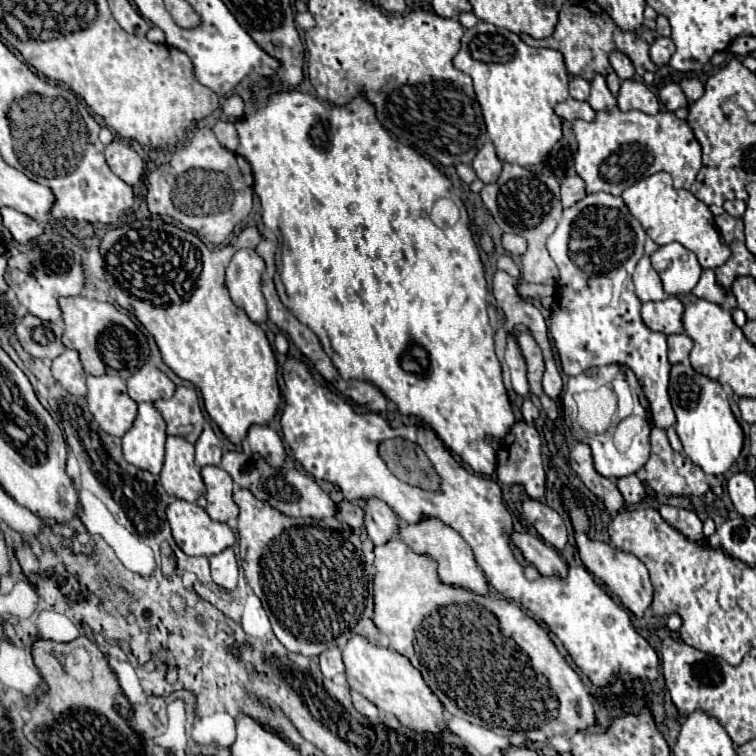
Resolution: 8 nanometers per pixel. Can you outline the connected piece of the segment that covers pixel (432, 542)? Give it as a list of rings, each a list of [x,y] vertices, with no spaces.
[[[423,516],[415,524],[401,522],[399,524],[399,538],[405,544],[409,544],[413,550],[425,552],[425,554],[433,556],[439,562],[439,578],[441,578],[441,582],[451,584],[451,586],[465,586],[465,588],[469,588],[469,590],[473,590],[477,594],[487,594],[489,592],[485,574],[479,570],[479,566],[475,562],[475,556],[469,550],[467,542],[451,526],[447,526],[439,518],[435,518],[435,516]]]

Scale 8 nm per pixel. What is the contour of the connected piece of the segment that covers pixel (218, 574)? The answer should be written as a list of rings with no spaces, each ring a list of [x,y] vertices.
[[[227,548],[221,554],[211,556],[209,562],[211,562],[211,576],[215,584],[219,584],[225,590],[235,590],[237,576],[239,576],[239,564],[235,558],[235,552]]]

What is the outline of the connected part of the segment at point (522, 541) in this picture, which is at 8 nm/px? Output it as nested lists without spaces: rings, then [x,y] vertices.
[[[511,532],[511,542],[519,548],[529,564],[533,564],[543,576],[561,576],[567,574],[565,558],[539,538],[527,532]]]

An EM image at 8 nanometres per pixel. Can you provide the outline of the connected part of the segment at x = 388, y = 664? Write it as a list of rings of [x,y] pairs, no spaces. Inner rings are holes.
[[[357,636],[343,648],[343,658],[347,666],[347,682],[353,690],[369,698],[381,712],[393,714],[403,726],[417,730],[421,734],[445,734],[451,732],[445,722],[445,708],[441,700],[423,680],[421,672],[413,668],[409,658],[387,650],[383,646],[373,646],[369,640]]]

